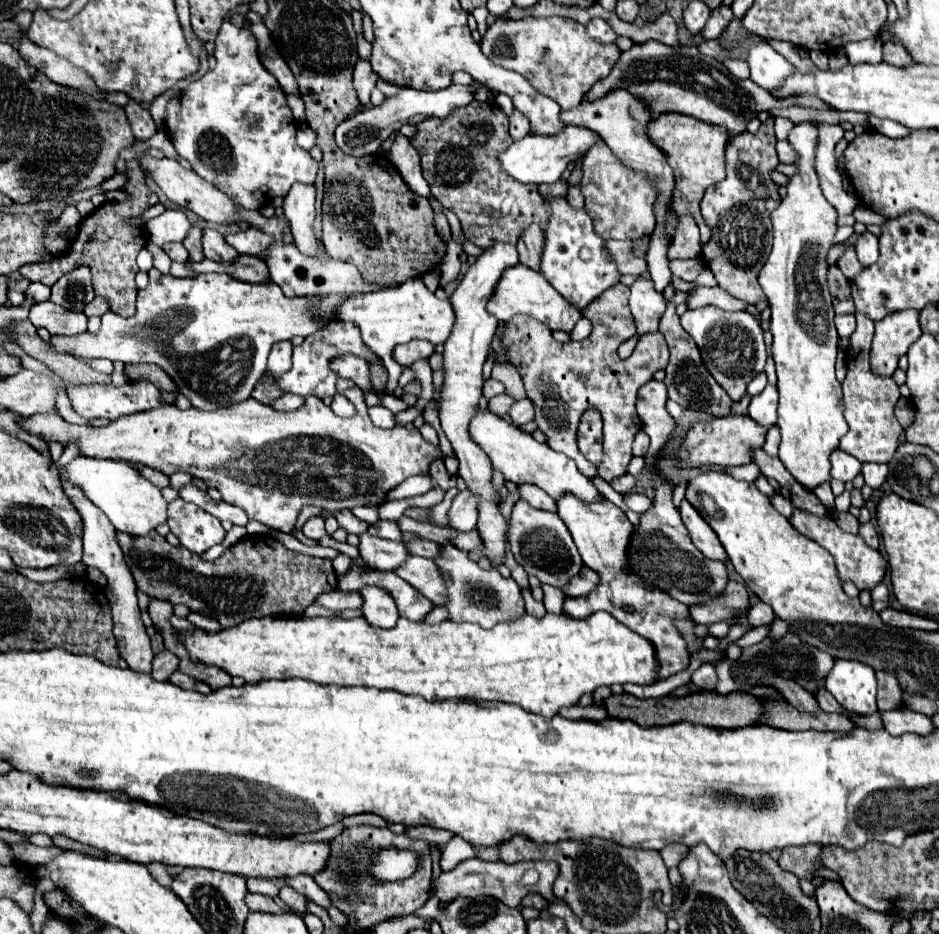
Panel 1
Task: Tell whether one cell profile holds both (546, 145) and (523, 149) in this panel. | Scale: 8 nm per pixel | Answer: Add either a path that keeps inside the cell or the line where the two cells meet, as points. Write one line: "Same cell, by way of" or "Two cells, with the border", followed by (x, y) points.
Same cell, by way of (535, 142)

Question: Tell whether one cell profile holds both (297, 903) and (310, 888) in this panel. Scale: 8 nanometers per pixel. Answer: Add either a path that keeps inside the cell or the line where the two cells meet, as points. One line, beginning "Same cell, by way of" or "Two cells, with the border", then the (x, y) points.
Two cells, with the border (282, 884), (290, 885), (292, 886), (292, 888), (295, 888), (298, 892), (305, 894), (309, 898), (309, 901)

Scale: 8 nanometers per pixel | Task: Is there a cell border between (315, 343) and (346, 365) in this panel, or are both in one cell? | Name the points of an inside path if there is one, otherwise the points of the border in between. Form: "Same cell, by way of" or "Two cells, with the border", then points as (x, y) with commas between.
Two cells, with the border (339, 377), (339, 374), (336, 374), (331, 369), (331, 361), (334, 358), (348, 354), (364, 358), (369, 364), (371, 383), (375, 392)

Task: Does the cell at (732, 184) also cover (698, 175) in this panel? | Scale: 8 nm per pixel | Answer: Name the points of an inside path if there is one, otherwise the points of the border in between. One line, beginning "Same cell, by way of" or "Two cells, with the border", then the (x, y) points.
Two cells, with the border (702, 248), (710, 242), (712, 231), (710, 225), (702, 216), (700, 202), (708, 186), (718, 184), (718, 182), (725, 178), (725, 149), (729, 142)

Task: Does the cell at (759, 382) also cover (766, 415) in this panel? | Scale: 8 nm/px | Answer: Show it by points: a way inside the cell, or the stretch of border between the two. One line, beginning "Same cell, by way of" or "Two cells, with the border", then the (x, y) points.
Two cells, with the border (752, 398), (754, 396), (758, 396), (758, 394), (761, 394), (764, 391), (764, 388), (766, 388), (766, 386), (769, 383)

